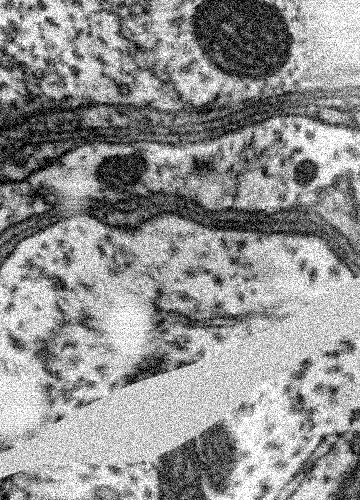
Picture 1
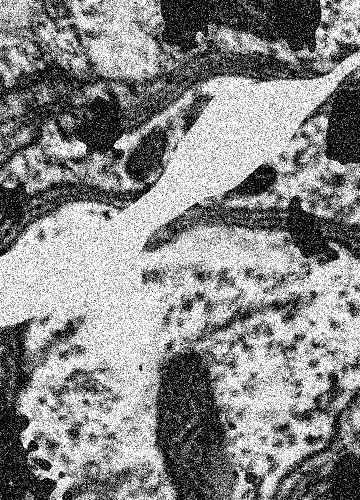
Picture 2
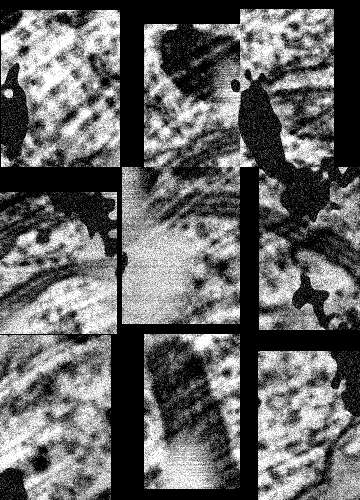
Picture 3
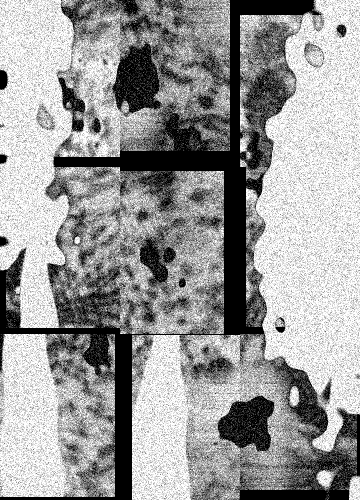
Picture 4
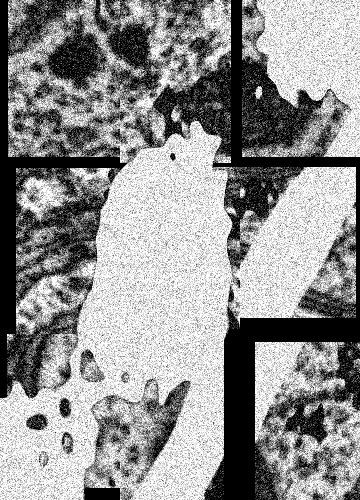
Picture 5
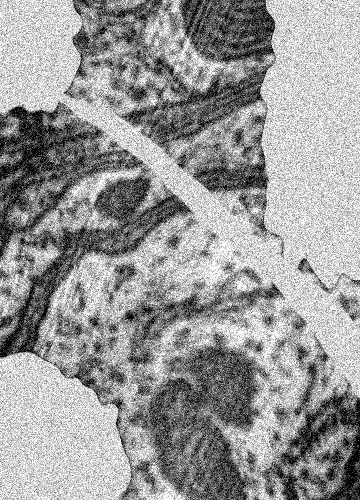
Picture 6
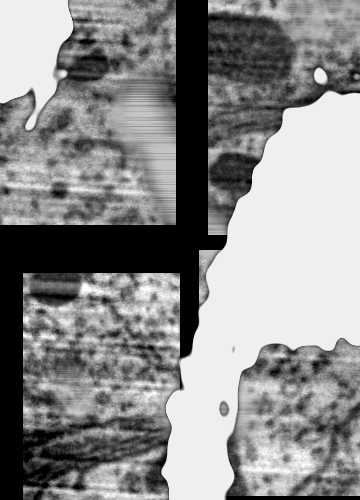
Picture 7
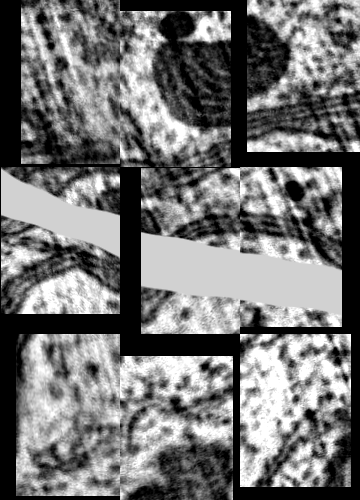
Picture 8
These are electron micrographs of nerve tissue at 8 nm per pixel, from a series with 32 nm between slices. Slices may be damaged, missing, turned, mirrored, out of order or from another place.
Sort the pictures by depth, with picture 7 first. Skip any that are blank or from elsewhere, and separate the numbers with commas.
7, 3, 2, 5, 4, 1, 6, 8

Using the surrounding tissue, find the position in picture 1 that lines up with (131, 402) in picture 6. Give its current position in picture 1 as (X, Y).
(116, 371)

